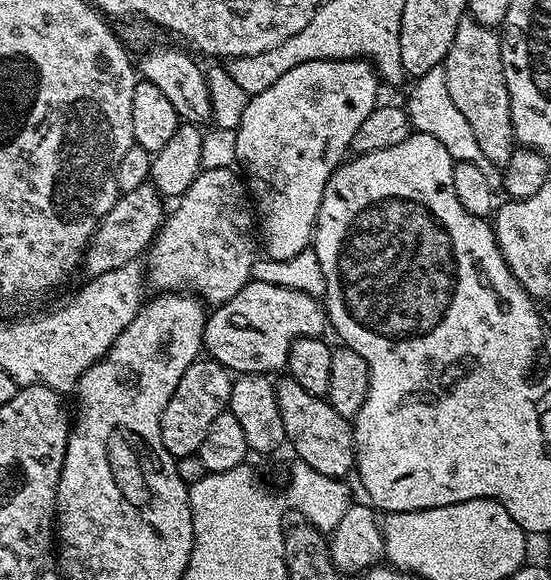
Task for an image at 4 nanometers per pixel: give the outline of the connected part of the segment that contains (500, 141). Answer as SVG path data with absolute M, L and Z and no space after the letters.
M471 16L461 17L456 27L455 39L451 43L451 51L447 51L443 64L447 75L447 91L451 91L451 99L455 107L459 107L459 118L462 122L465 121L474 143L477 144L474 145L476 152L482 153L494 166L503 166L513 153L515 138L511 123L509 92L503 75L500 36L490 26L479 24Z

